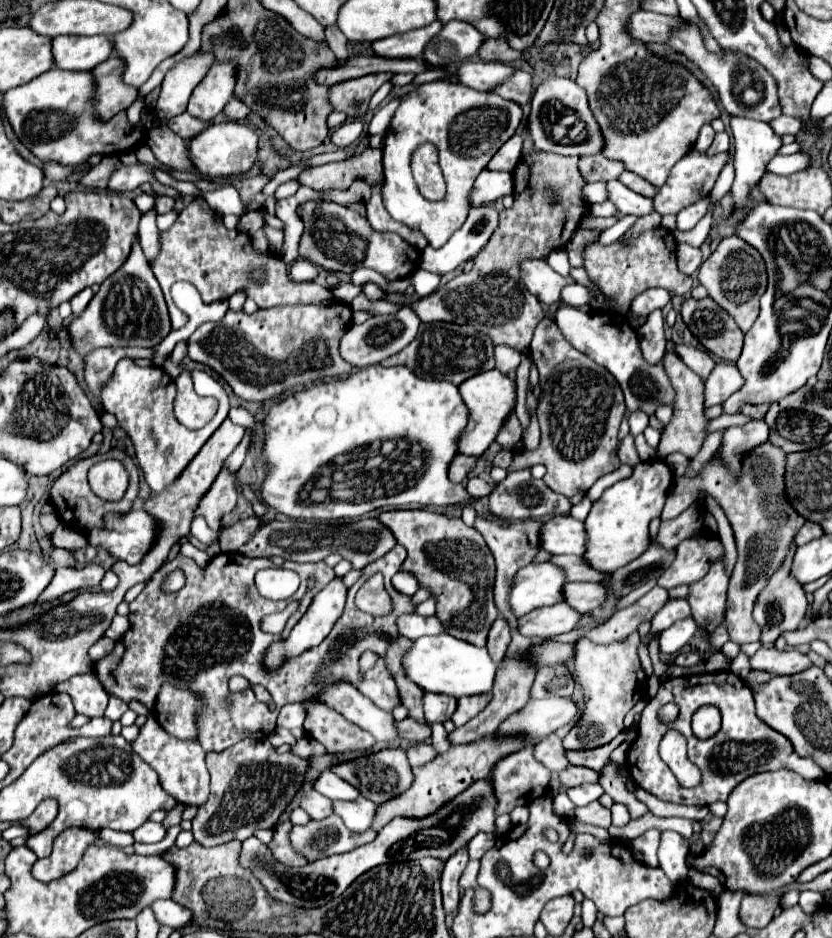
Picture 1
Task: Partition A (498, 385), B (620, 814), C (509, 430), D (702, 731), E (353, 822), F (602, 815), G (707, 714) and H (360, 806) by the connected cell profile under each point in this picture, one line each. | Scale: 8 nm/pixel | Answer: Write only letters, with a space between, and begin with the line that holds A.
A
B
C
D G
E H
F

